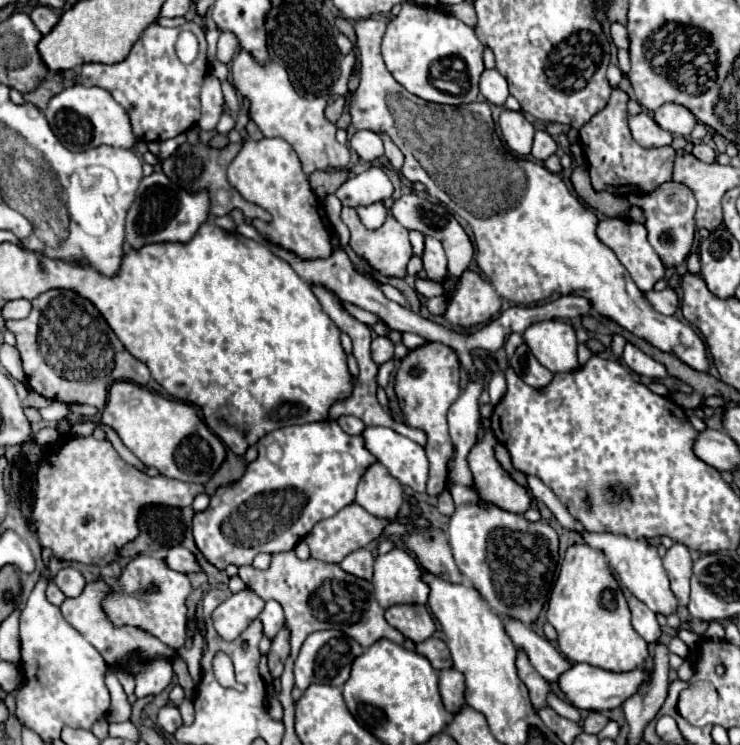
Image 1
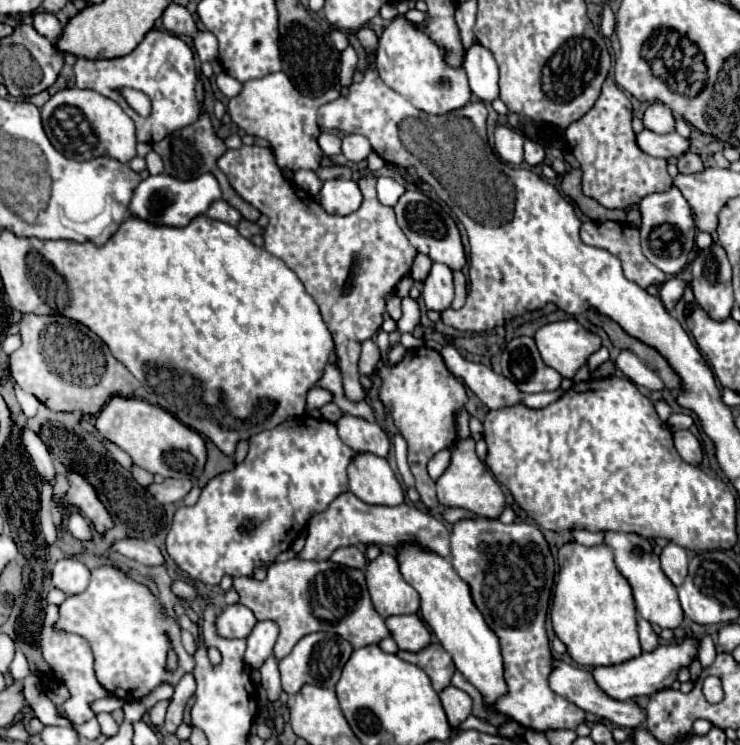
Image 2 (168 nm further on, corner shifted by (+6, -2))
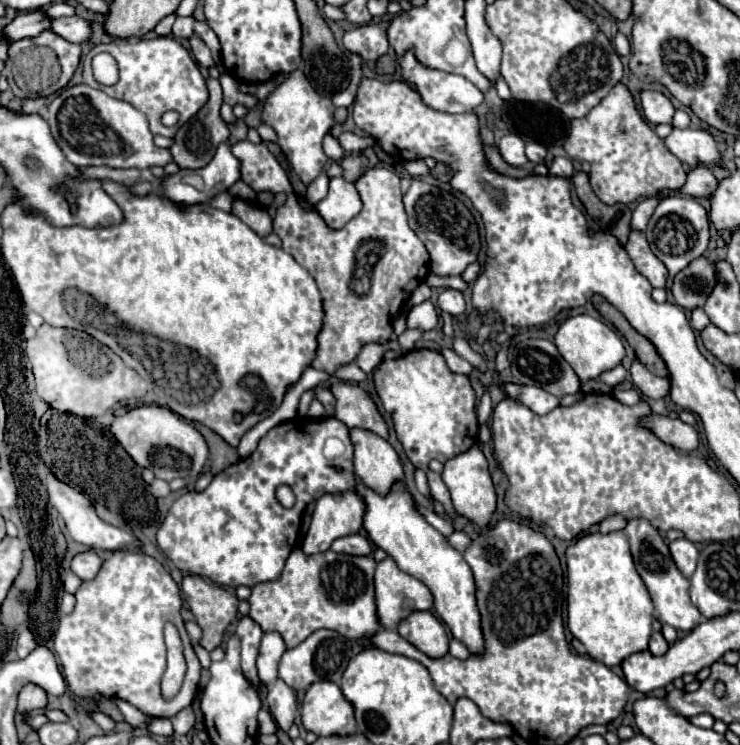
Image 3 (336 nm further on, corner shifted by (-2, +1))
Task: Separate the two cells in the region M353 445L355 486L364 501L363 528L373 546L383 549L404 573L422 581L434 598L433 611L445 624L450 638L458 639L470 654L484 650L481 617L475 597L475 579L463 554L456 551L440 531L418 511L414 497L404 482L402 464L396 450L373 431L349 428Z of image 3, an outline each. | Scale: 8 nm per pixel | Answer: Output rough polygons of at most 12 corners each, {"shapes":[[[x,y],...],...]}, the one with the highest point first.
{"shapes":[[[349,428],[355,476],[385,495],[404,480],[387,439]],[[354,476],[363,528],[422,581],[450,638],[484,650],[475,579],[418,511],[404,480],[385,495]]]}

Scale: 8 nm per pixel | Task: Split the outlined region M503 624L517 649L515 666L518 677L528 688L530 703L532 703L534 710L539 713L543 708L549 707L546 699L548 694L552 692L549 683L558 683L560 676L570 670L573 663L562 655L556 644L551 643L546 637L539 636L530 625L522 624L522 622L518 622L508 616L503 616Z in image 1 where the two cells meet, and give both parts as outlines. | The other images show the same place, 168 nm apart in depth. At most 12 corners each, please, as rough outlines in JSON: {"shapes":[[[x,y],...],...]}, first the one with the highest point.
{"shapes":[[[508,616],[503,624],[515,648],[549,683],[573,663],[530,625]],[[517,649],[518,677],[528,688],[530,703],[539,713],[549,707],[549,682]]]}

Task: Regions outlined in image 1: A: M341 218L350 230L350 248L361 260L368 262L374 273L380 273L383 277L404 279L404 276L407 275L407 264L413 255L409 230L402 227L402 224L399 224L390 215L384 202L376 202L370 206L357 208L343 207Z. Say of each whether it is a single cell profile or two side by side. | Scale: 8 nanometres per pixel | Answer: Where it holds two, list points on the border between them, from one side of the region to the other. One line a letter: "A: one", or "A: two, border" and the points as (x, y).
A: two, border (355, 208), (359, 219), (372, 229), (382, 223), (385, 216), (389, 213)

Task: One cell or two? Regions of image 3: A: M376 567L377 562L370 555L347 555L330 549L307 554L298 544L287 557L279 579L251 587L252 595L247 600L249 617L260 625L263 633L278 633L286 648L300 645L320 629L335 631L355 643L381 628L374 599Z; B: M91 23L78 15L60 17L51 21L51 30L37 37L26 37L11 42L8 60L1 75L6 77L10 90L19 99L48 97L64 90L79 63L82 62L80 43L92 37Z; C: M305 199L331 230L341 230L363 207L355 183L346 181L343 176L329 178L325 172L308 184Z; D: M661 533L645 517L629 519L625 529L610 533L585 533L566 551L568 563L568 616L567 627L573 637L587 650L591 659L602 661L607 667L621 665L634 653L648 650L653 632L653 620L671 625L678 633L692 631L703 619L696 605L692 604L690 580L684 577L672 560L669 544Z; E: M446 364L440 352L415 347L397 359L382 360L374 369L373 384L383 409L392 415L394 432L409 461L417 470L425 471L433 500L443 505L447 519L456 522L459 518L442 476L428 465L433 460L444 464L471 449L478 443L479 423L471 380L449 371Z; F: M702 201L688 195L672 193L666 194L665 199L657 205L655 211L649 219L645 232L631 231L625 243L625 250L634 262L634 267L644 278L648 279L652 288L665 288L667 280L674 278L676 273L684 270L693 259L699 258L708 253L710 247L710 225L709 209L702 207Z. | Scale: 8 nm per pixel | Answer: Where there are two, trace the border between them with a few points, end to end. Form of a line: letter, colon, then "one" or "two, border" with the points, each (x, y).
A: one
B: two, border (51, 30), (67, 40), (79, 44)
C: two, border (330, 178), (327, 193), (313, 206)
D: two, border (623, 530), (629, 542), (635, 569), (651, 598), (653, 605), (652, 616), (654, 618)
E: one
F: two, border (645, 232), (644, 236), (651, 252), (663, 264), (670, 278)

